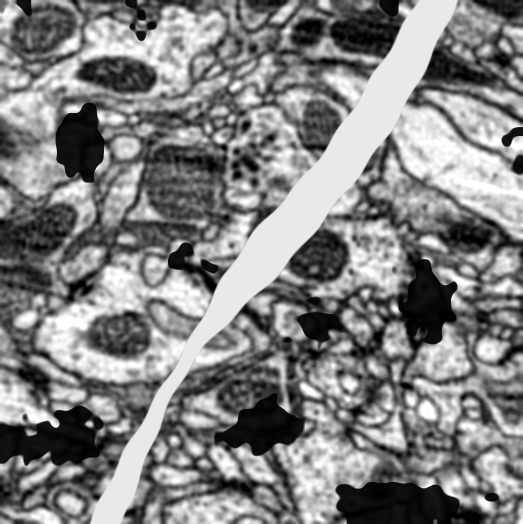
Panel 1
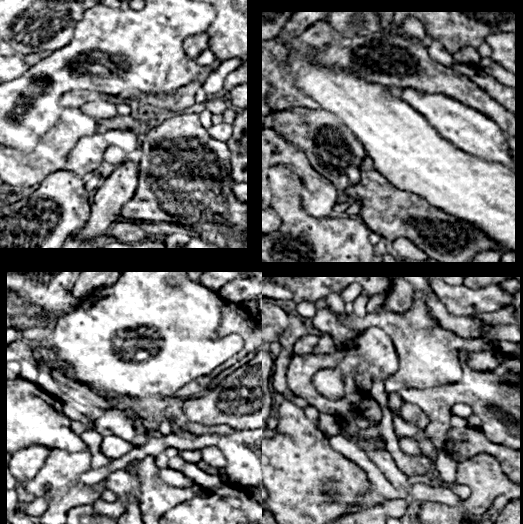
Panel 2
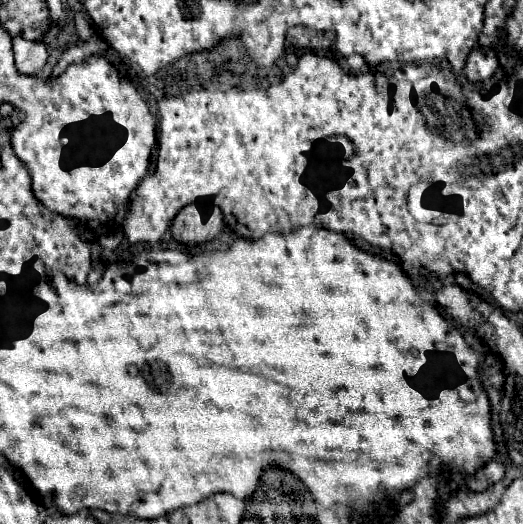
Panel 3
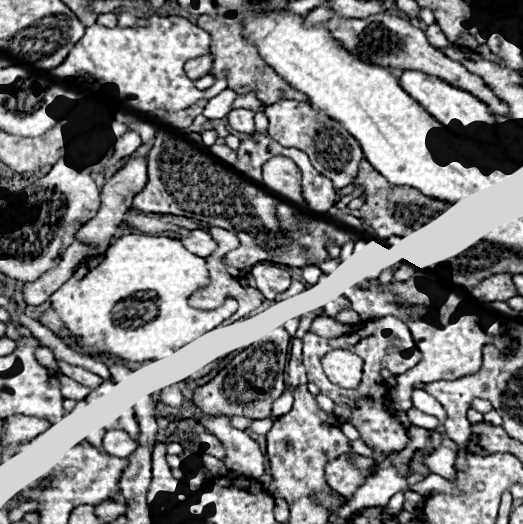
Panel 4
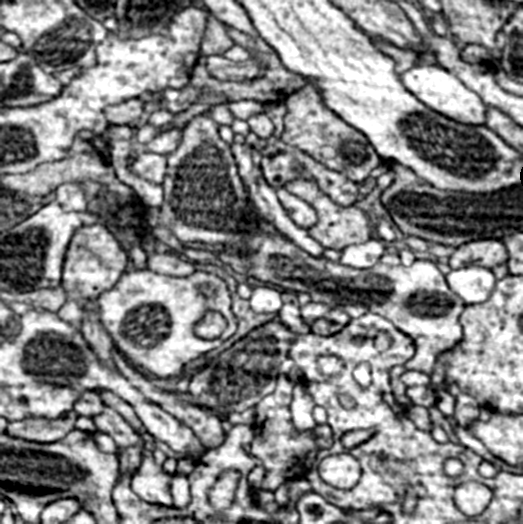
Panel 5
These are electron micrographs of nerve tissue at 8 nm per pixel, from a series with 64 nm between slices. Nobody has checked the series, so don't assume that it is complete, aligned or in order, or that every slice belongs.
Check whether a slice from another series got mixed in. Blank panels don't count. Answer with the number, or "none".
3

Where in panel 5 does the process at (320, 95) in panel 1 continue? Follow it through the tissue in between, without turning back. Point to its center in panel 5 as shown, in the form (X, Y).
(309, 126)

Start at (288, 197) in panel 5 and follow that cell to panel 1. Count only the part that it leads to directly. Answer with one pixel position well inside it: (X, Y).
(240, 202)

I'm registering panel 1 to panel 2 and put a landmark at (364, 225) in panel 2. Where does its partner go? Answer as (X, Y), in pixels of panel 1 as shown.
(389, 223)

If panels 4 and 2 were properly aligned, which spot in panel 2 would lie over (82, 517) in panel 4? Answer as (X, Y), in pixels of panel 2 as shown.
(77, 520)

